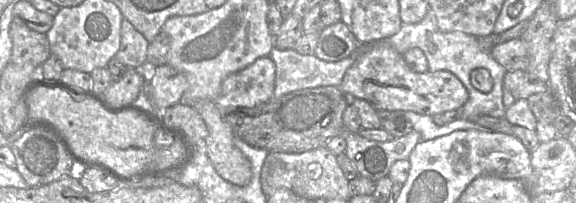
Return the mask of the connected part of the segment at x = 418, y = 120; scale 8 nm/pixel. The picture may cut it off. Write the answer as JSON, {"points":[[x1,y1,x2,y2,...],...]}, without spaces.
{"points":[[406,111,405,115,410,120,413,130,420,133,421,140,432,140,457,130,475,129,484,132,492,132,489,128,482,127,479,124,464,118,447,123,443,126,438,126,434,123,431,116,421,115,412,111]]}

